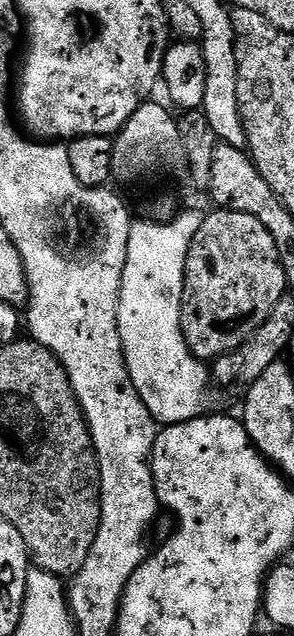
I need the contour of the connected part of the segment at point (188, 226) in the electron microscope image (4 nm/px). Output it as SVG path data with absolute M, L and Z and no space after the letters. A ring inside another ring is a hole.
M187 208L184 212L182 209L167 224L156 224L150 218L144 218L140 224L139 221L132 223L129 250L125 254L125 270L121 274L119 333L125 354L125 366L129 370L129 378L133 386L137 386L137 394L141 394L141 402L145 402L151 417L163 426L189 422L208 411L209 368L189 350L181 322L185 262L189 254L189 246L193 238L197 238L197 230L201 230L204 215L204 209Z

